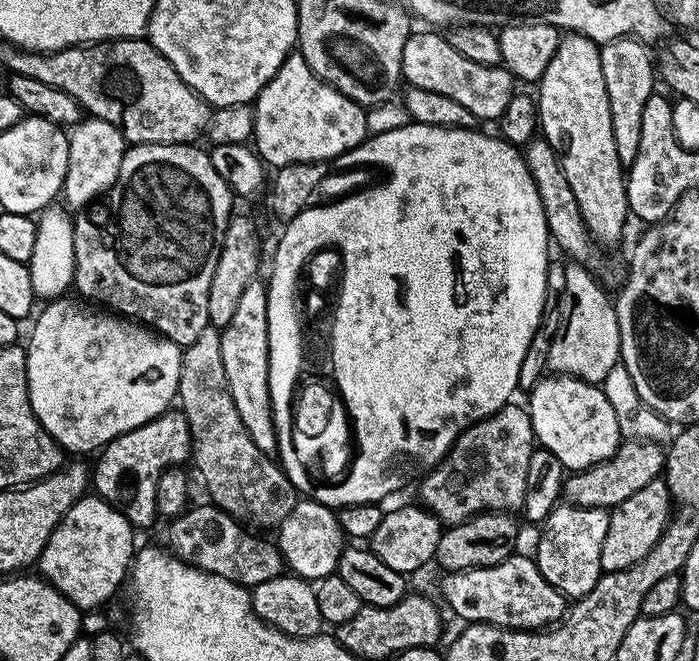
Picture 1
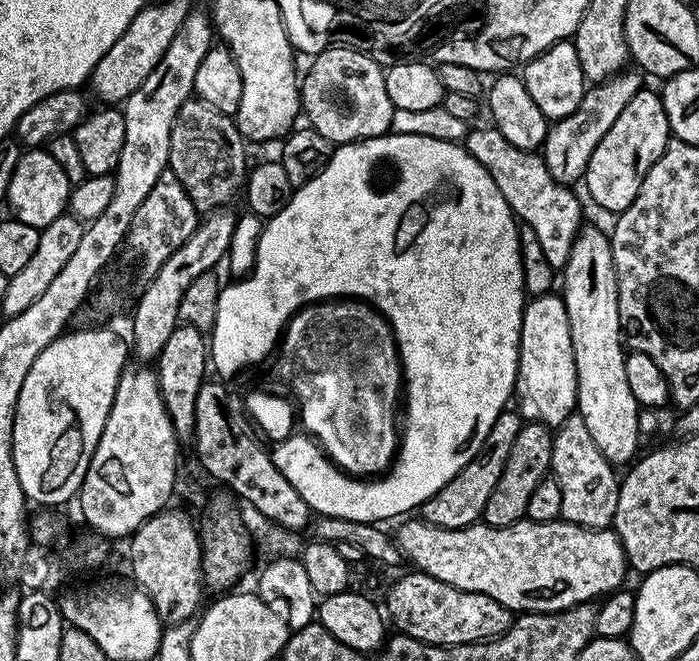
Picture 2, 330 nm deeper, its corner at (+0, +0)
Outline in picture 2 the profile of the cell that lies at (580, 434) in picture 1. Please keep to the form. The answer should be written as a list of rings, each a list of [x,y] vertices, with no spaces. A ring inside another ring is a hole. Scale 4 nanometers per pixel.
[[[563,295],[533,296],[525,303],[524,317],[520,327],[520,361],[518,371],[516,371],[514,404],[525,421],[539,422],[549,426],[564,424],[566,418],[577,411],[574,350],[570,338],[570,318],[566,314]]]

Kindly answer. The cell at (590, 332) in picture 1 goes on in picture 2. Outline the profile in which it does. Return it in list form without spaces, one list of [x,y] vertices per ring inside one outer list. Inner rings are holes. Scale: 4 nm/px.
[[[636,70],[615,72],[610,78],[597,80],[585,91],[582,102],[578,102],[578,110],[566,118],[555,121],[548,129],[548,136],[542,145],[542,155],[550,174],[559,184],[576,186],[583,181],[586,170],[590,166],[590,158],[598,142],[606,138],[606,130],[614,126],[618,114],[626,110],[630,98],[642,91],[641,73]]]

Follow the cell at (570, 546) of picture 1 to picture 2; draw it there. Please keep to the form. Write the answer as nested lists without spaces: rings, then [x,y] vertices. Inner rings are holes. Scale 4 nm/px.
[[[578,414],[568,416],[566,422],[555,429],[550,472],[555,476],[558,486],[562,486],[560,519],[565,524],[577,524],[583,528],[612,528],[614,510],[618,510],[620,493],[618,472],[604,457],[602,450],[594,446],[594,438],[590,438],[590,430],[586,430]]]

